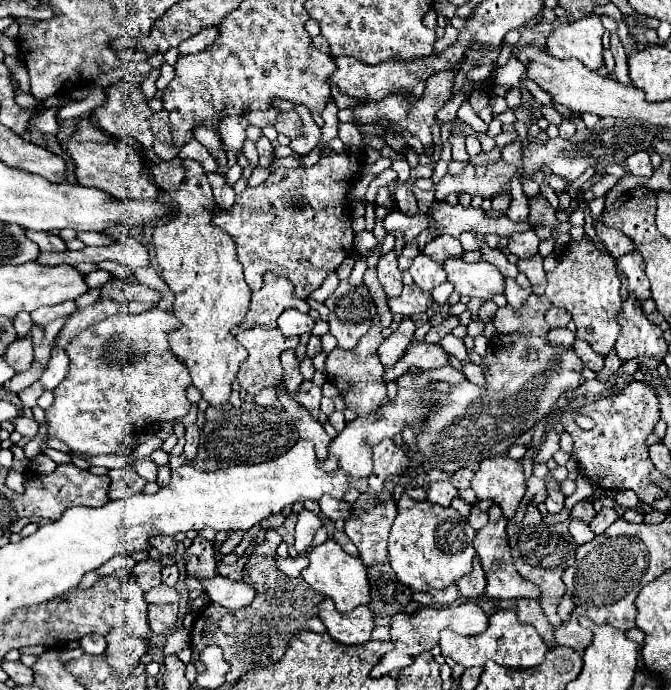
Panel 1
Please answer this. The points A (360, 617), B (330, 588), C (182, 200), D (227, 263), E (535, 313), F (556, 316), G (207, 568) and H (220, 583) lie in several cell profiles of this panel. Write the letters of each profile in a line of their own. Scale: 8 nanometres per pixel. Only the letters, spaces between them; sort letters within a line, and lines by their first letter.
A
B
C D
E
F
G
H

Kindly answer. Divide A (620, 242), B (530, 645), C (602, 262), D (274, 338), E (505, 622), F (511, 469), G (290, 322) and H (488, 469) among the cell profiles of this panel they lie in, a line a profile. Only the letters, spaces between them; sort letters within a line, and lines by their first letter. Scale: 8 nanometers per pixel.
A
B E
C
D
F H
G

